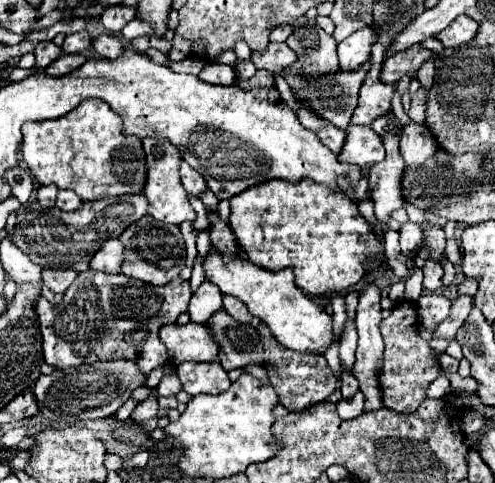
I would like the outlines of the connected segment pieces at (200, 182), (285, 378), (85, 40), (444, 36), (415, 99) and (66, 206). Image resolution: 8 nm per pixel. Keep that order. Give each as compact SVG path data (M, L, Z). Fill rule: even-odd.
M181 161L181 165L179 165L179 175L181 175L181 183L183 183L187 193L199 195L201 191L207 191L205 179L195 169L191 169L185 161Z
M261 323L257 327L259 337L263 341L263 349L265 349L265 369L269 375L269 383L275 387L275 391L279 393L281 405L287 407L289 411L301 411L307 409L315 403L325 401L337 387L337 377L333 375L333 371L329 369L327 361L323 355L311 355L311 353L297 353L297 351L289 351L283 349L271 335L271 331L265 327L265 323Z
M87 31L71 33L63 41L63 53L83 53L91 45L91 37Z
M459 15L447 29L443 29L441 33L437 33L435 37L445 45L445 47L459 47L467 41L471 41L477 33L479 25L467 17L467 15Z
M421 86L417 93L411 98L409 117L418 123L424 123L426 110L426 91Z
M63 189L63 191L59 191L59 195L57 195L57 203L55 203L61 211L73 211L73 209L79 209L79 205L81 205L81 199L73 193L73 191L69 191L69 189Z

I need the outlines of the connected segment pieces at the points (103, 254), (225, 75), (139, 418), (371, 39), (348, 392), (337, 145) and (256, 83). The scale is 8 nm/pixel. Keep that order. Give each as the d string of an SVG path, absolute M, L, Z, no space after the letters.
M109 239L91 257L89 267L105 273L121 273L121 263L123 263L123 245L119 239Z
M207 63L203 71L199 73L199 79L213 85L233 85L235 83L235 71L229 65L219 63Z
M147 399L143 403L139 403L139 407L131 413L131 421L135 423L143 423L145 429L153 431L157 427L157 399Z
M373 27L359 29L339 43L339 67L341 69L357 69L363 61L369 59L371 47L377 43L377 31Z
M341 373L341 395L343 399L349 399L353 397L353 393L357 393L357 379L351 375L351 373Z
M327 125L327 127L319 129L319 131L317 131L317 137L319 137L319 141L321 141L325 147L329 147L333 153L339 153L341 147L343 147L343 143L345 143L345 131L339 129L339 127L335 127L335 125Z
M257 71L257 73L255 73L251 79L247 79L247 81L239 81L239 87L241 87L243 91L255 89L255 87L271 87L271 85L275 85L275 79L273 79L271 73L265 73L265 71Z

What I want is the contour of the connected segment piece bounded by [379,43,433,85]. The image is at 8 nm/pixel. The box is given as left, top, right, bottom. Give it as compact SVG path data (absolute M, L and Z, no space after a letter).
M413 45L407 51L395 53L391 57L387 57L387 61L383 61L383 69L381 69L381 81L383 83L397 83L401 79L403 73L411 73L415 77L417 69L423 65L423 61L427 61L433 53L429 49L425 49L423 45Z

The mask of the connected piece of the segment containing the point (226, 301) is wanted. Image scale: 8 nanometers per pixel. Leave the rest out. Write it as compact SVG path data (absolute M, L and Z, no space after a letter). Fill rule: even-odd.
M225 295L225 297L223 297L223 309L225 309L231 317L239 319L241 323L249 323L251 327L257 327L257 325L261 323L261 321L259 321L257 317L253 317L253 315L247 311L247 307L245 307L239 299L235 299L235 297Z

